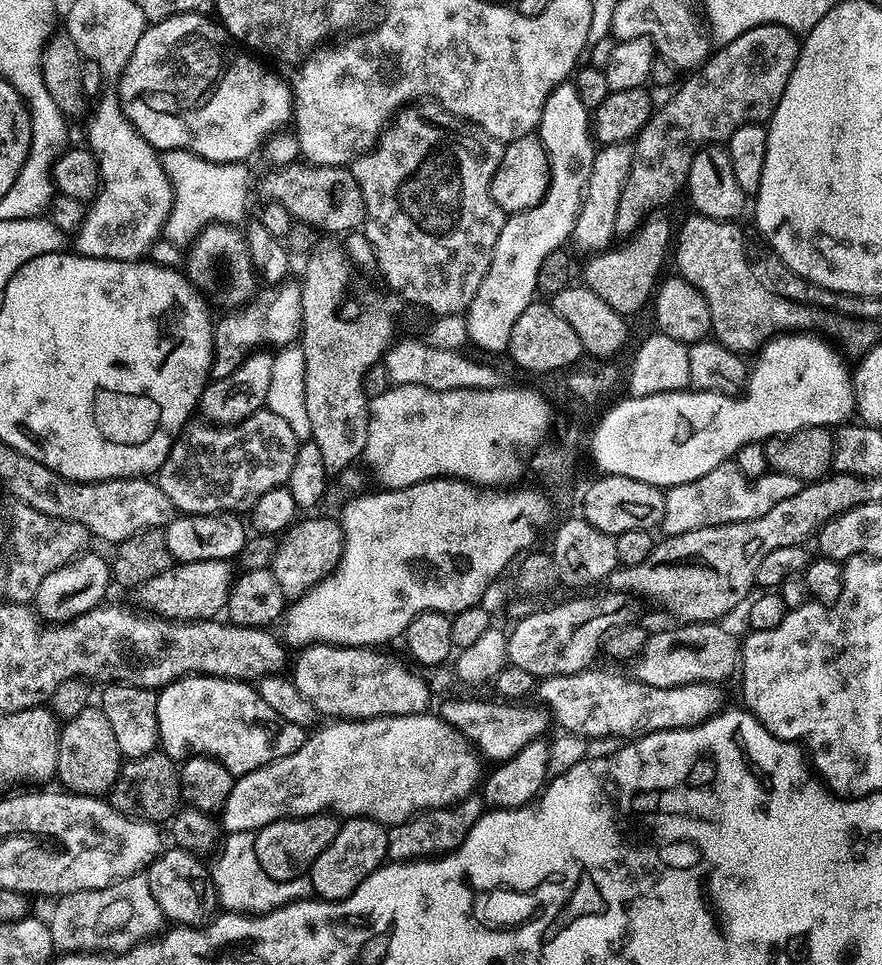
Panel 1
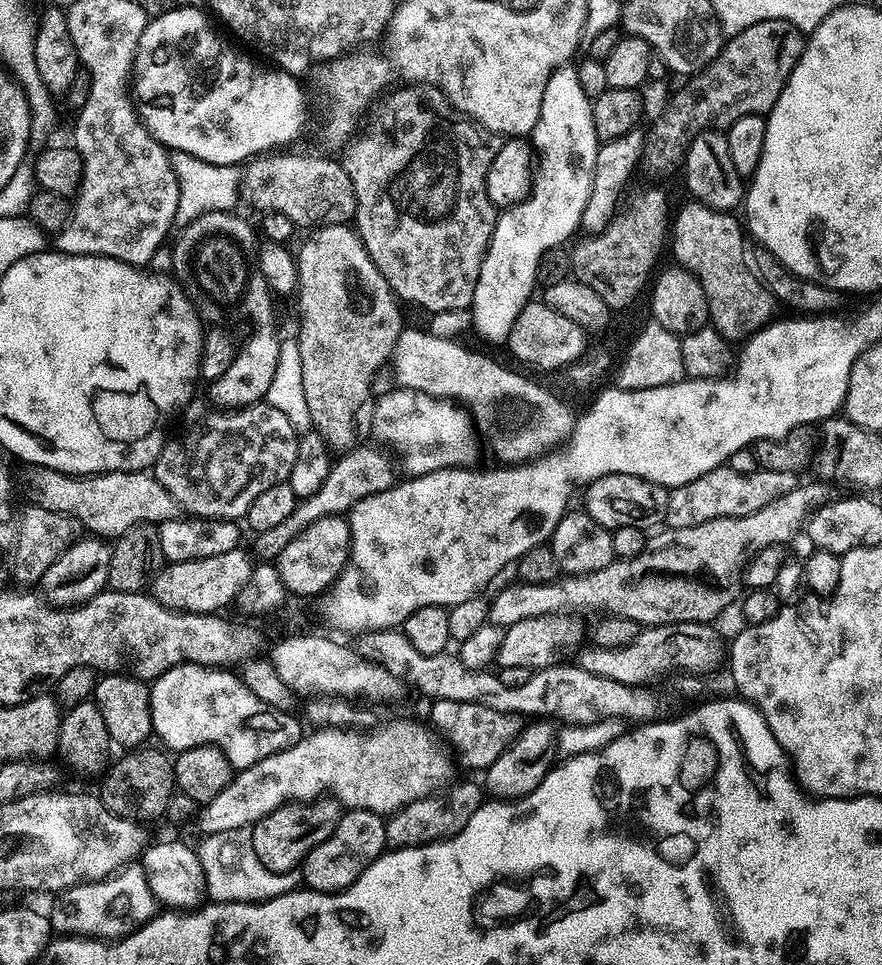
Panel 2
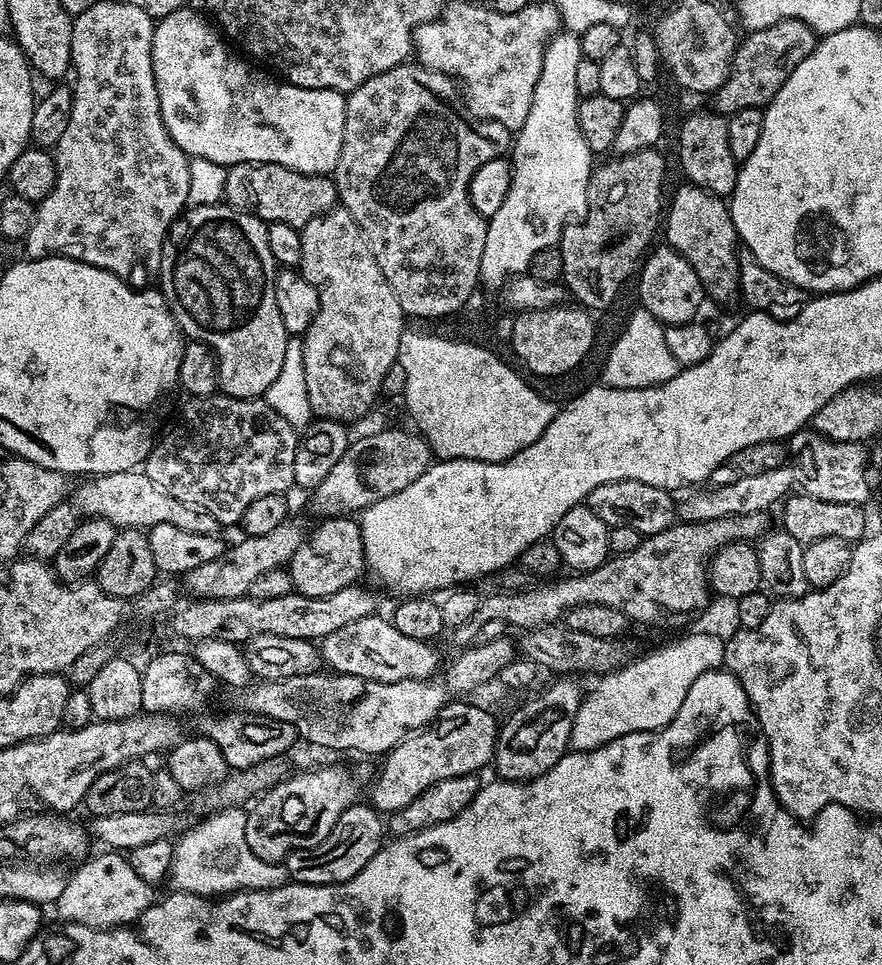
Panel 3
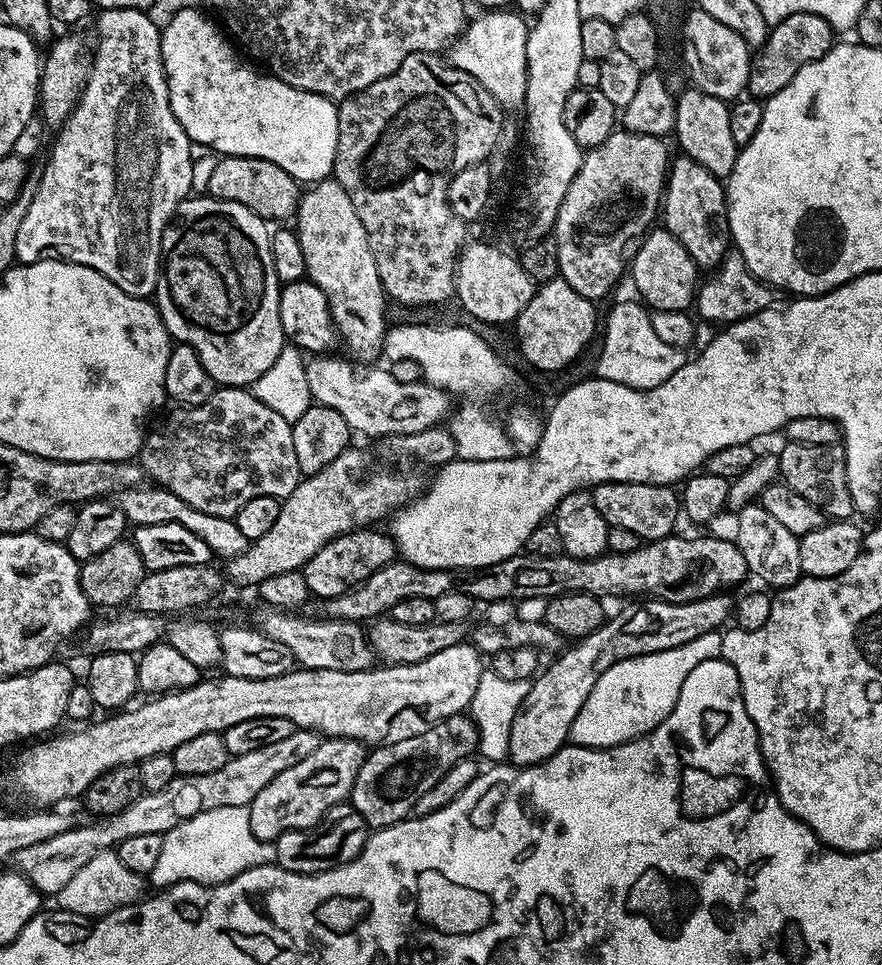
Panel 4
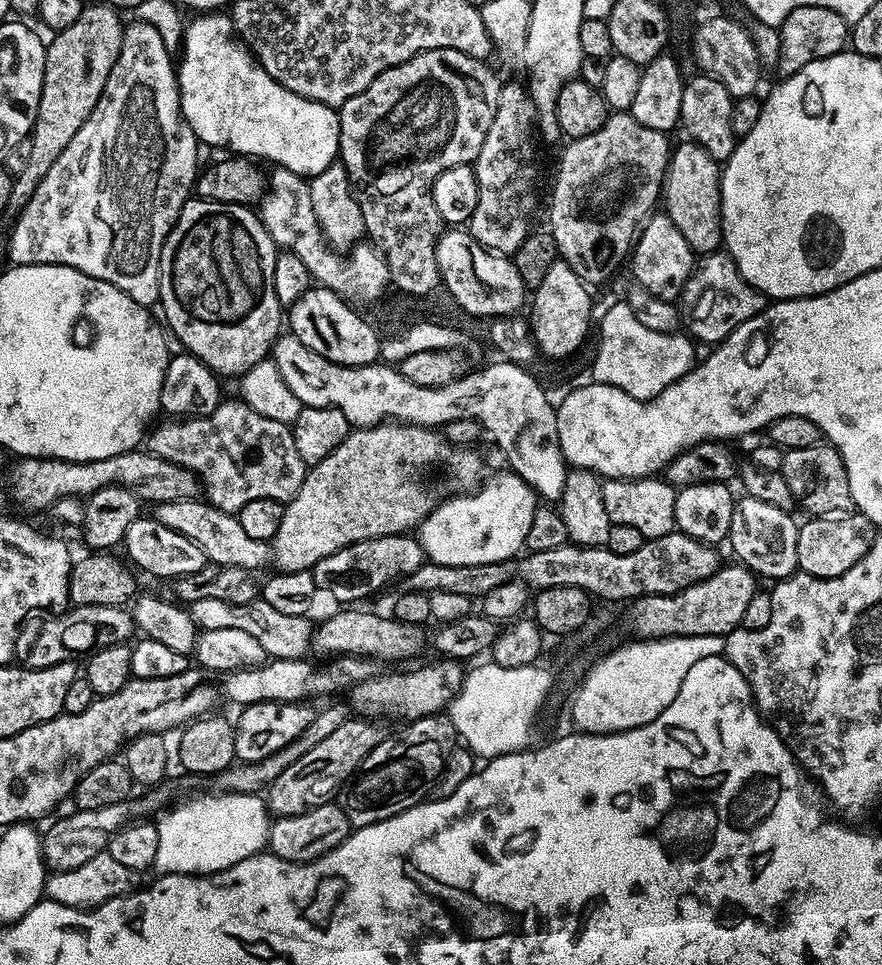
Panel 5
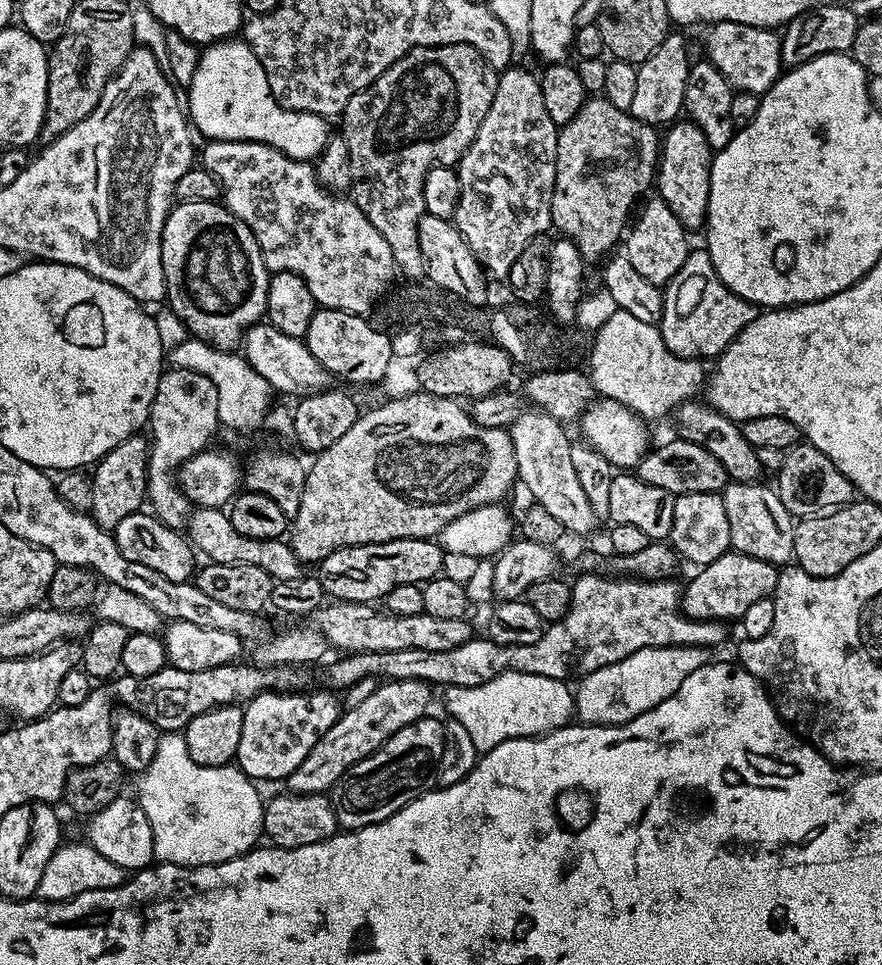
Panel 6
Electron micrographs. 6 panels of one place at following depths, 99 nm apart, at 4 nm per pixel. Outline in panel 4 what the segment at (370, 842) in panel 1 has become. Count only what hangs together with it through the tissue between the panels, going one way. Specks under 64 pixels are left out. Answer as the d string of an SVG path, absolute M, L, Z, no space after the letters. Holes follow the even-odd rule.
M351 802L335 804L330 806L330 810L326 810L326 814L319 820L313 828L306 830L290 830L286 834L282 834L276 839L276 859L275 863L281 868L297 872L298 874L314 874L315 872L325 872L331 868L337 868L340 864L345 864L353 860L357 854L363 850L364 843L368 841L370 829L368 823L362 818L362 814L358 814L358 810L354 810Z

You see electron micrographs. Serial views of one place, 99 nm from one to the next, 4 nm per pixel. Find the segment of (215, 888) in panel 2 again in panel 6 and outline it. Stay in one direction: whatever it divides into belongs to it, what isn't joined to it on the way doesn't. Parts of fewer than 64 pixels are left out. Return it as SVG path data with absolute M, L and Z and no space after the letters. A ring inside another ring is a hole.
M164 734L154 762L139 773L138 803L154 830L154 857L162 864L197 868L221 864L257 847L264 830L265 801L245 772L232 764L202 766L188 756L183 735Z

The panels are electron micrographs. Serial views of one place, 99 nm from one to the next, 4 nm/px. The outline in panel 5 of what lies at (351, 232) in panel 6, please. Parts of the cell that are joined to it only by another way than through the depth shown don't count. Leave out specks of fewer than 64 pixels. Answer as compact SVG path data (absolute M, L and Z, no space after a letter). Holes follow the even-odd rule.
M275 167L272 172L269 173L265 193L260 200L258 215L277 247L298 254L319 287L338 293L356 306L377 303L391 285L389 267L379 249L368 242L356 244L346 255L333 249L318 226L318 218L314 216L307 179L285 168Z

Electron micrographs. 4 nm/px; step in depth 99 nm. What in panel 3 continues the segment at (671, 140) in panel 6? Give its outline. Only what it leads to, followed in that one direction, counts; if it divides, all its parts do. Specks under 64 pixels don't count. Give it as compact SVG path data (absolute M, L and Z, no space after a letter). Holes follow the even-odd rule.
M684 182L667 201L662 236L663 232L668 239L665 240L667 247L682 254L682 258L694 266L694 274L698 274L698 282L702 282L704 295L709 301L728 304L737 299L740 290L740 260L736 256L738 233L729 205L721 197L697 184Z

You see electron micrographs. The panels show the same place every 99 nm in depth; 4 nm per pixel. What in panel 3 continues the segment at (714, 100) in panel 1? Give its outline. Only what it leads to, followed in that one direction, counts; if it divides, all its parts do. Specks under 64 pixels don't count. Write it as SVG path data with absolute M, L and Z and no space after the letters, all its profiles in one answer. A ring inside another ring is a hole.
M801 20L774 22L774 26L748 32L745 37L745 40L743 37L737 43L727 78L714 93L714 108L721 114L771 105L772 99L782 90L786 78L794 74L798 62L802 62L818 48L817 32Z

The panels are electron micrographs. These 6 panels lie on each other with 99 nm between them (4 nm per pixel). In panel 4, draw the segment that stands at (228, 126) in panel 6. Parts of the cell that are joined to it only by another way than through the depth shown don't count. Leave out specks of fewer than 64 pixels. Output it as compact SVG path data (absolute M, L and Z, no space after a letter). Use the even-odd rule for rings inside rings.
M200 8L178 10L169 24L162 28L160 34L170 109L181 123L182 130L189 136L191 143L196 146L205 144L208 147L205 149L220 156L249 156L274 162L274 166L282 166L286 174L308 186L315 184L317 180L329 179L338 150L337 105L324 96L290 86L267 71L255 72L247 64L249 61L234 47L233 41L222 31L221 25L211 15L209 16ZM215 60L220 67L220 92L212 92L212 80L208 77L208 71ZM204 108L220 108L220 120L216 116L200 116Z

